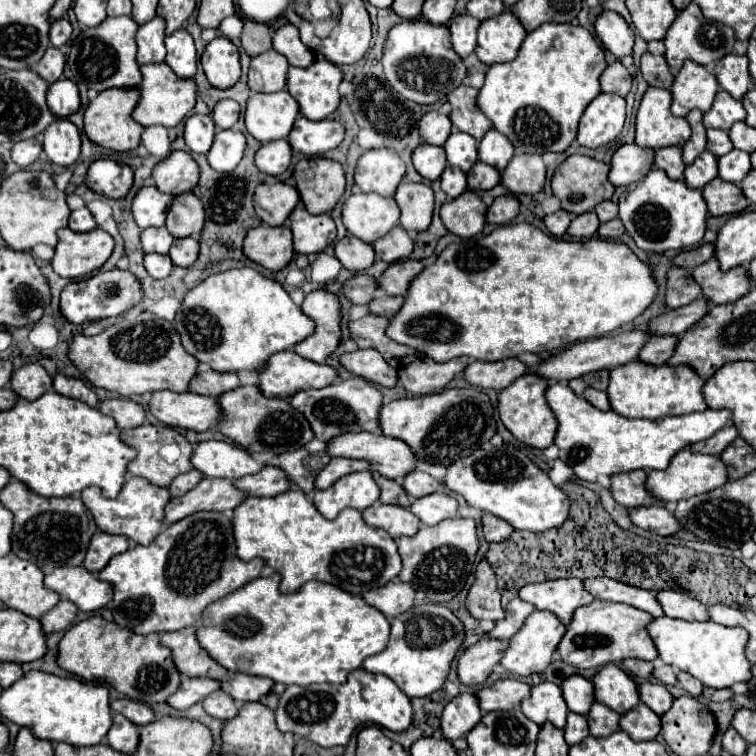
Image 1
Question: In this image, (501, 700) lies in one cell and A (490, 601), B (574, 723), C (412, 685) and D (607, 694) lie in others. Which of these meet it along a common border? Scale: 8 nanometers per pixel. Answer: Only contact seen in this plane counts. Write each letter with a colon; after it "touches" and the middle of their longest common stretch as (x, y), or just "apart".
A: apart
B: apart
C: apart
D: apart

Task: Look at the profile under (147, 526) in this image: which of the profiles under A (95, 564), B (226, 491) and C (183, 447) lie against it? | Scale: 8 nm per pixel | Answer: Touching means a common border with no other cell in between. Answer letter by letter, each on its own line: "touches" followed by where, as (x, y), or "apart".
A: touches (116, 534)
B: touches (164, 512)
C: touches (147, 480)

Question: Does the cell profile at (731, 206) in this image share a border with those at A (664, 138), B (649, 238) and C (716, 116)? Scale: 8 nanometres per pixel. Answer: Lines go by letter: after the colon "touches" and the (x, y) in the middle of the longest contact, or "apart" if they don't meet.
A: apart
B: touches (704, 201)
C: apart

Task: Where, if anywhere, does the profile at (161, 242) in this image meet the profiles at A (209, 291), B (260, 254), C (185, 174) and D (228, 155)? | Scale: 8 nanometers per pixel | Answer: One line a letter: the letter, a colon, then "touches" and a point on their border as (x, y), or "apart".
A: apart
B: apart
C: apart
D: apart

